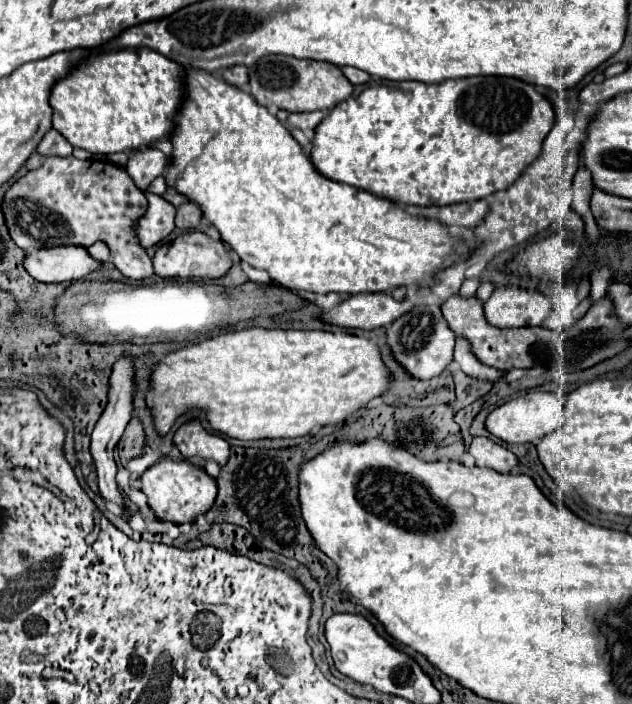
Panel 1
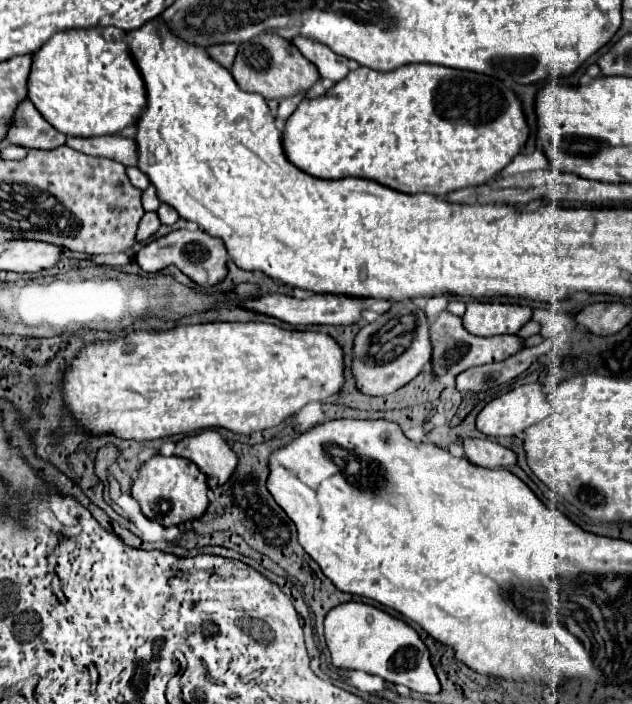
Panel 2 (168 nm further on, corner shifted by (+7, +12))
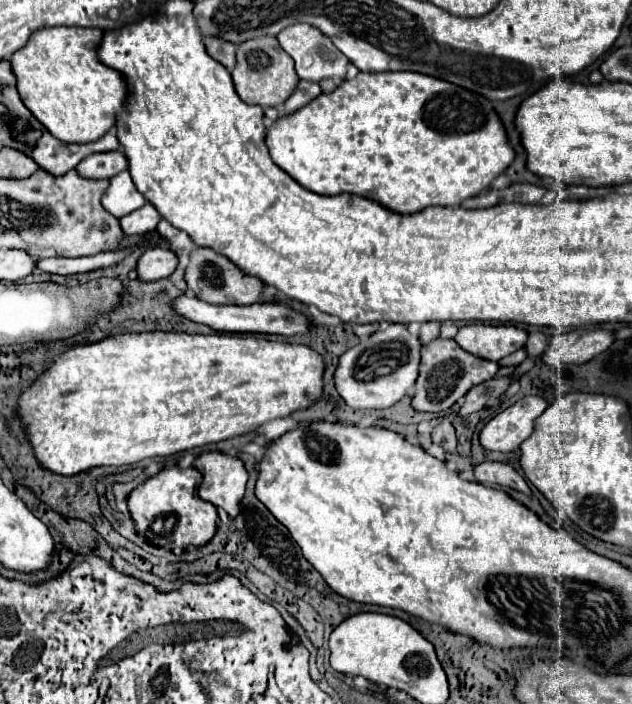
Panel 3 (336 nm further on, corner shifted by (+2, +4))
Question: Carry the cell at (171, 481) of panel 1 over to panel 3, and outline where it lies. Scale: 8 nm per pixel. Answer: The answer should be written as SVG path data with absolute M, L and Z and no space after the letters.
M193 466L189 468L163 468L159 474L151 476L147 482L131 490L127 506L135 522L137 532L153 546L161 548L187 548L205 546L217 530L217 508L197 496L197 488L203 476Z

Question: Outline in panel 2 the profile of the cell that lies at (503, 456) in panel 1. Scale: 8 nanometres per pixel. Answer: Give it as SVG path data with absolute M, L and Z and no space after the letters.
M464 438L462 442L466 458L484 468L506 468L516 464L516 454L498 442L486 440L486 438Z

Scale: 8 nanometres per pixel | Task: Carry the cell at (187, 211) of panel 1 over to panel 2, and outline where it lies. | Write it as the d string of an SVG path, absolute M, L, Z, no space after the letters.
M162 204L160 208L158 208L158 216L160 216L160 220L162 220L162 224L168 224L168 226L172 226L172 224L176 224L178 222L178 212L176 212L176 208L172 208L170 204Z

